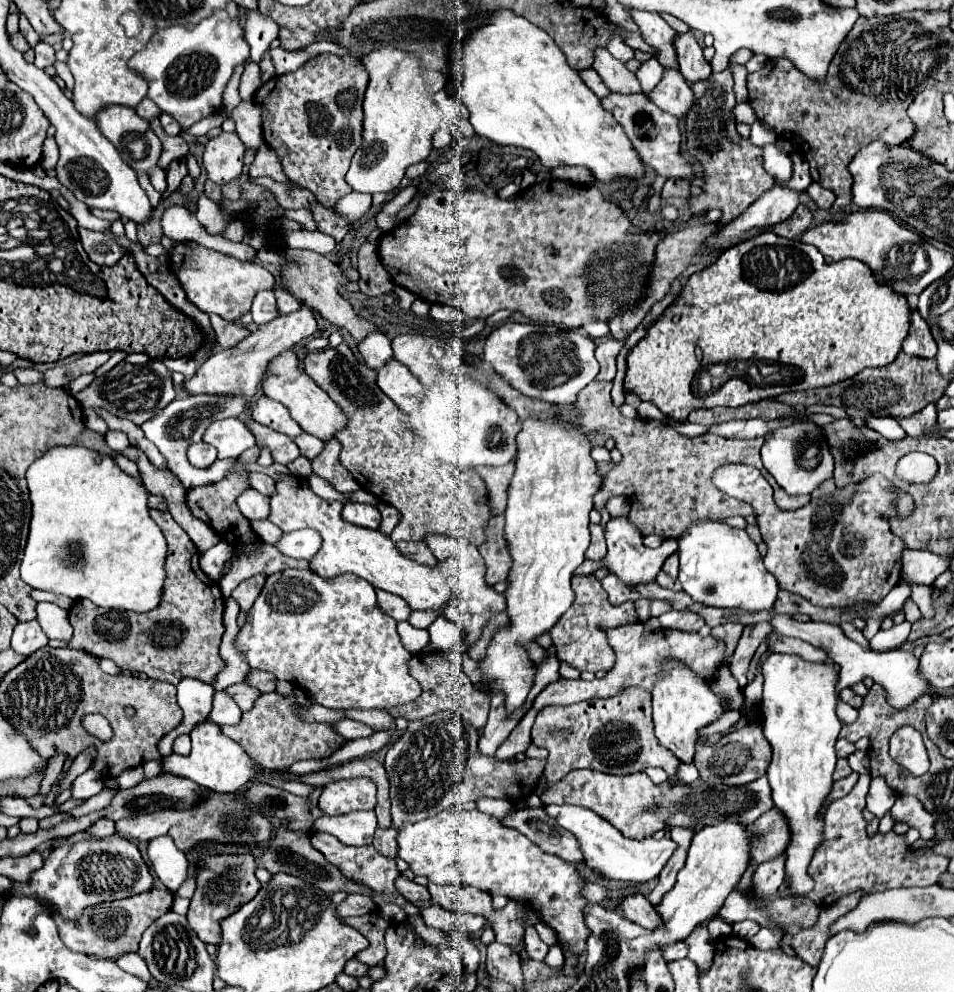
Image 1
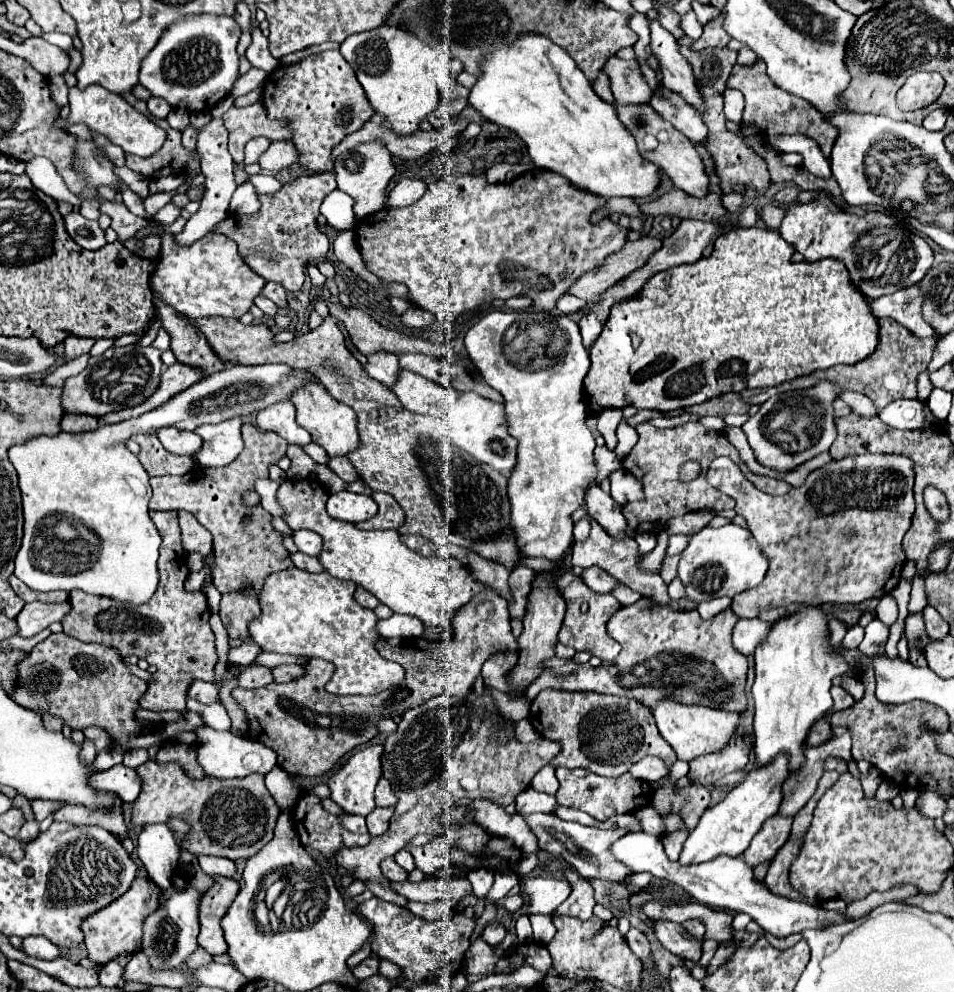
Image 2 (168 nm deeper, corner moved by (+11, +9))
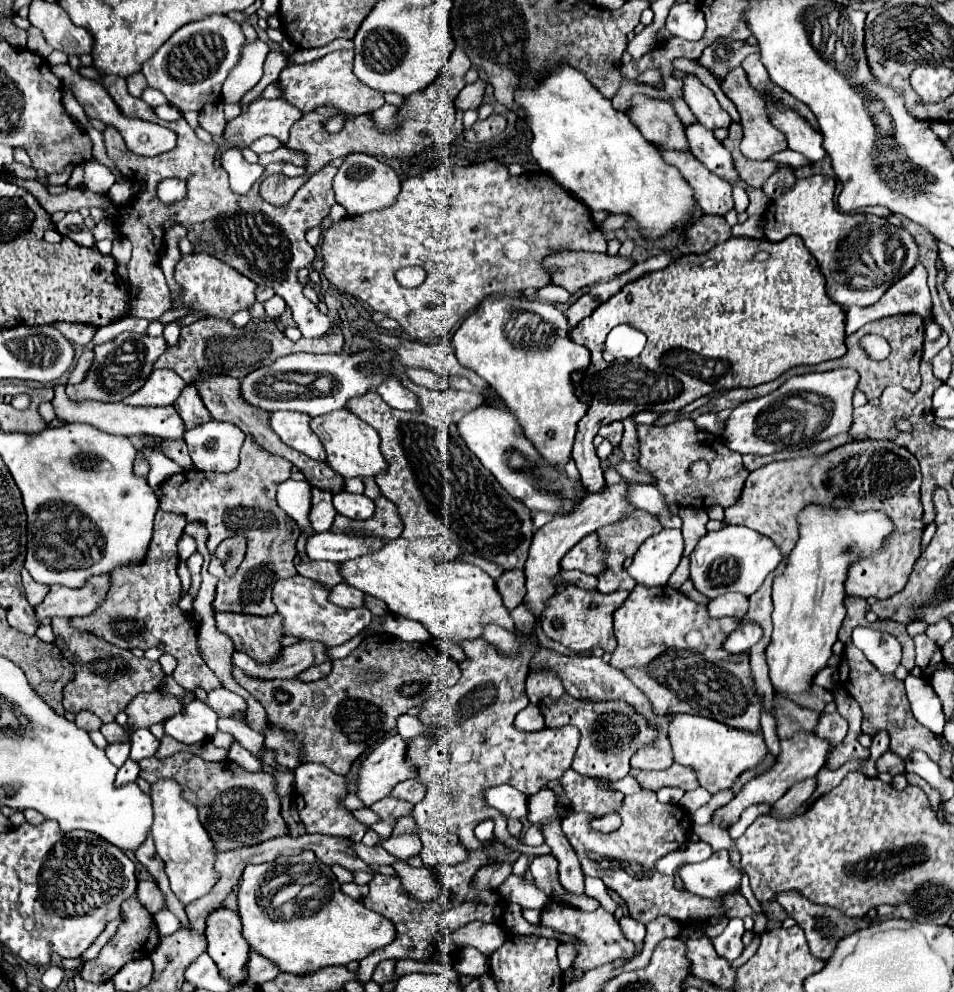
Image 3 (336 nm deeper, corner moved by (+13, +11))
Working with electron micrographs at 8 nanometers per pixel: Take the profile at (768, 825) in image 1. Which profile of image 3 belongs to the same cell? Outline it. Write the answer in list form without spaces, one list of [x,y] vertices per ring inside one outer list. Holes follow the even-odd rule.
[[[821,712],[821,720],[817,724],[817,734],[831,740],[831,744],[841,744],[841,740],[845,738],[847,734],[847,720],[839,714],[839,712],[833,712],[833,714],[827,714],[827,712]]]

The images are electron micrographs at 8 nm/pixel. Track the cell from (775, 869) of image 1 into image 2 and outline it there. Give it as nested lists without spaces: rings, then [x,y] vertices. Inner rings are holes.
[[[779,814],[771,816],[763,824],[759,834],[755,834],[751,846],[741,854],[743,862],[747,862],[751,868],[769,862],[789,838],[789,830],[791,830],[791,818],[781,818]]]

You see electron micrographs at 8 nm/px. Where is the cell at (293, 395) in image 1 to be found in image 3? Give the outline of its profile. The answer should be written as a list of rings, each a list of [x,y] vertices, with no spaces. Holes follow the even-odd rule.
[[[335,410],[325,416],[313,418],[311,428],[325,446],[327,464],[343,478],[367,478],[367,476],[375,478],[379,474],[385,474],[387,462],[379,450],[379,442],[381,442],[379,434],[349,410]]]

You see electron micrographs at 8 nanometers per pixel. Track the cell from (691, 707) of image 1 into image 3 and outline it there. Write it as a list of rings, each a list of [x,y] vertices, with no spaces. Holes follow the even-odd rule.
[[[691,714],[671,716],[669,740],[673,746],[675,762],[693,768],[699,786],[711,794],[729,790],[745,770],[757,768],[767,754],[767,746],[761,734],[747,734],[735,728],[727,728],[717,720],[691,716]]]

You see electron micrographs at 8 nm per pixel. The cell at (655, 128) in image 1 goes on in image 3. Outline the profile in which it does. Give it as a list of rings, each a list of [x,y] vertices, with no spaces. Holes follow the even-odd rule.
[[[661,150],[661,154],[691,184],[693,192],[697,194],[695,198],[705,214],[725,216],[729,210],[733,210],[733,196],[731,196],[733,186],[715,176],[713,172],[709,172],[691,152]]]

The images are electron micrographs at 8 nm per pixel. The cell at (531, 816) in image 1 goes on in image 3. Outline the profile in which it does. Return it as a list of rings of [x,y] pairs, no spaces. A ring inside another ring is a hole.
[[[639,790],[637,794],[623,798],[617,814],[623,818],[623,824],[611,834],[589,828],[593,816],[589,816],[587,812],[571,812],[563,818],[563,832],[579,856],[585,876],[599,876],[607,884],[607,888],[617,892],[627,902],[631,918],[645,924],[653,922],[659,916],[669,916],[681,924],[705,924],[711,918],[725,916],[725,910],[721,906],[723,898],[709,900],[687,890],[677,890],[673,884],[673,876],[659,874],[655,868],[659,858],[679,850],[687,842],[689,824],[687,814],[681,806],[661,804],[655,792]]]

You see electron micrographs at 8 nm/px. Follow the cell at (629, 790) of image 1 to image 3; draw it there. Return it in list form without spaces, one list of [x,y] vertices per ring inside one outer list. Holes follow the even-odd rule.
[[[567,770],[561,778],[561,784],[577,812],[589,812],[595,814],[597,818],[615,812],[615,808],[623,800],[621,792],[601,790],[595,778],[585,778],[575,770]]]

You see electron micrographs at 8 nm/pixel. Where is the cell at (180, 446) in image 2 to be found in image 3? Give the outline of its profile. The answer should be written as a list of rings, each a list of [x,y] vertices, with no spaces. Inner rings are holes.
[[[59,384],[55,386],[55,398],[51,400],[53,410],[55,410],[55,418],[73,424],[73,422],[83,422],[83,424],[91,424],[103,432],[109,434],[119,434],[119,436],[159,436],[165,440],[179,440],[183,438],[185,426],[181,416],[177,414],[177,410],[173,406],[163,406],[163,408],[149,408],[149,406],[127,406],[123,402],[75,402],[65,394],[65,388]]]

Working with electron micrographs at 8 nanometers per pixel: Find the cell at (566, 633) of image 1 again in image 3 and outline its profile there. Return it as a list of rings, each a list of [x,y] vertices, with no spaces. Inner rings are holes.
[[[567,586],[557,592],[553,600],[549,600],[549,608],[543,612],[541,628],[543,632],[563,646],[579,652],[601,648],[605,652],[613,652],[617,646],[613,636],[613,612],[625,602],[629,592],[617,590],[613,594],[601,594],[599,590],[583,590],[577,586]]]

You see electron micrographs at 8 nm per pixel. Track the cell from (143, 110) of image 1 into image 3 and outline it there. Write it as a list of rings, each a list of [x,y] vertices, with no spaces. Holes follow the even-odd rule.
[[[135,72],[133,76],[127,78],[127,86],[129,86],[129,94],[139,98],[143,94],[143,90],[147,88],[147,80],[145,80],[145,76],[141,72]]]

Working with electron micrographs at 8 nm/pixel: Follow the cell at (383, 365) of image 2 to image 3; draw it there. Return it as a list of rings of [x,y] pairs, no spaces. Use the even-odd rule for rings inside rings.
[[[393,376],[393,380],[385,380],[385,382],[381,384],[381,388],[377,388],[377,394],[379,394],[391,408],[407,410],[407,412],[421,412],[417,394],[413,394],[411,390],[407,390],[405,386],[401,386],[401,382],[399,382],[395,376]]]

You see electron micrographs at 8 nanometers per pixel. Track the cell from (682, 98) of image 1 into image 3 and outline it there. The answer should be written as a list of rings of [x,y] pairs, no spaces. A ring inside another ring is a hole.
[[[691,124],[685,128],[685,134],[687,134],[693,156],[705,168],[709,168],[713,174],[717,174],[719,178],[723,178],[731,184],[739,180],[739,172],[735,170],[731,152],[721,142],[715,140],[711,130],[707,130],[701,124]]]

